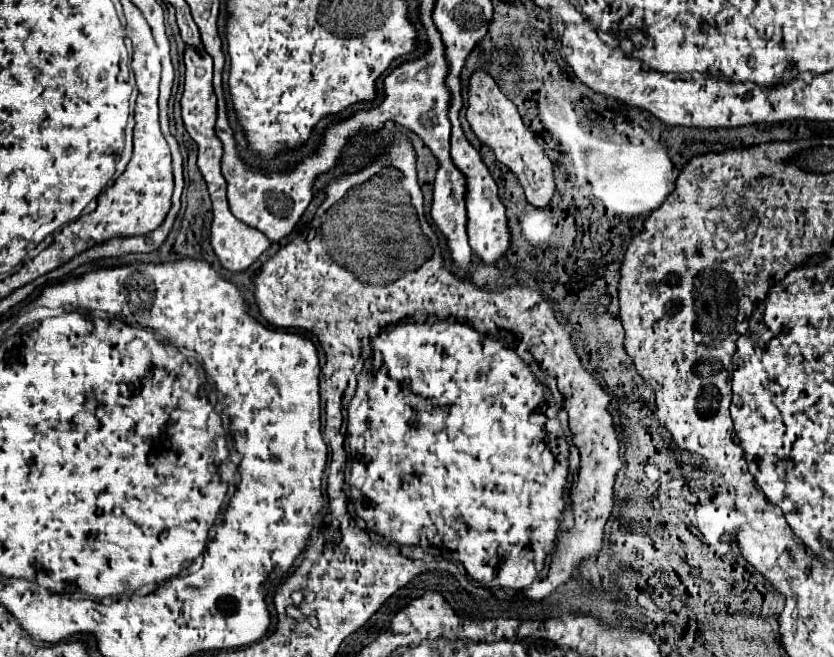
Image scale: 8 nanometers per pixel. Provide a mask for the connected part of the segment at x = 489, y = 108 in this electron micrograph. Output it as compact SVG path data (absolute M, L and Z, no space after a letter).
M483 68L475 70L469 78L467 120L471 124L471 130L477 134L477 138L495 152L497 160L501 164L507 164L507 168L517 174L521 186L525 188L527 200L535 206L547 206L555 190L553 164L545 156L543 148L535 142L535 136L525 128L517 112L517 106L499 90L497 82Z

